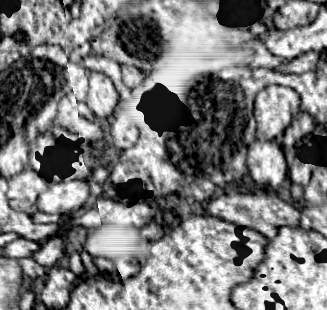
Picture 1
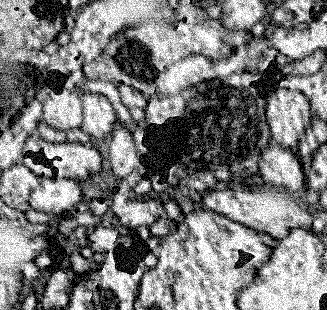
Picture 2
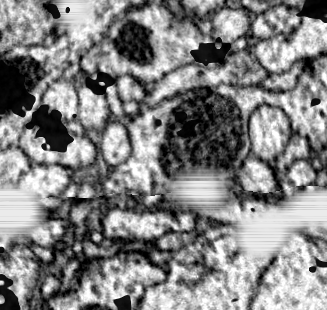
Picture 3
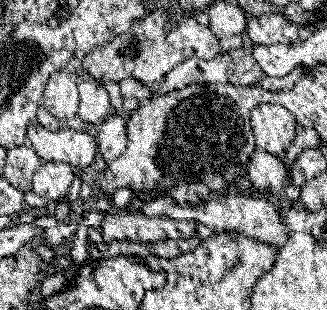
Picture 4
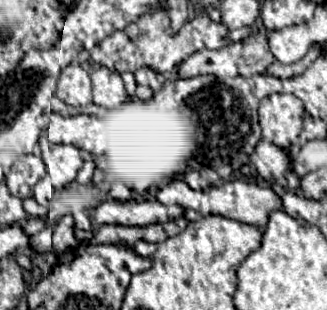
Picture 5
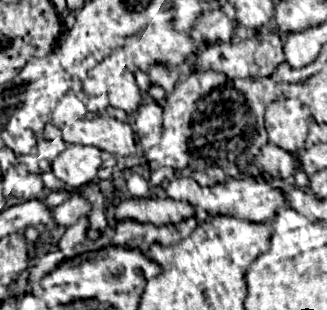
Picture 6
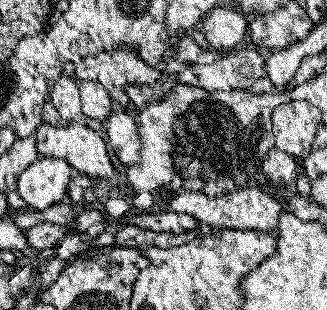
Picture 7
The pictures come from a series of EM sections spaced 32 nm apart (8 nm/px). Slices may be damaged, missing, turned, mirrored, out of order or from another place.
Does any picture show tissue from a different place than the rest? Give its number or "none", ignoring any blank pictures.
none

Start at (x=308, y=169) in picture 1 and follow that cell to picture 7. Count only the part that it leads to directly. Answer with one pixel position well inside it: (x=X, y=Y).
(x=325, y=160)

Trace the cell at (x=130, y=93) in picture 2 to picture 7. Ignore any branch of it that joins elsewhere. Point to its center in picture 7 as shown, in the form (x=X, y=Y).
(x=141, y=96)

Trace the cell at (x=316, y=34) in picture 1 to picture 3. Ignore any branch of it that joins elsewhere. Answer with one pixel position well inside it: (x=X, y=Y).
(x=324, y=30)

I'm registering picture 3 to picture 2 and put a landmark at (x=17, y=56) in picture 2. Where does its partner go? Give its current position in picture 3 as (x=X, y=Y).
(x=16, y=50)

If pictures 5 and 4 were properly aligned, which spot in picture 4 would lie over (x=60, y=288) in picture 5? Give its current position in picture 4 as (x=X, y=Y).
(x=74, y=300)

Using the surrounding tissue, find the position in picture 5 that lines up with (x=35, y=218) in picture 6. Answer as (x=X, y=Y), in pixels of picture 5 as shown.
(x=22, y=243)

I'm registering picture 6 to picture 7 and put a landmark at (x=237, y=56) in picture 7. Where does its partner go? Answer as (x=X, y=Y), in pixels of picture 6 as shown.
(x=261, y=37)

